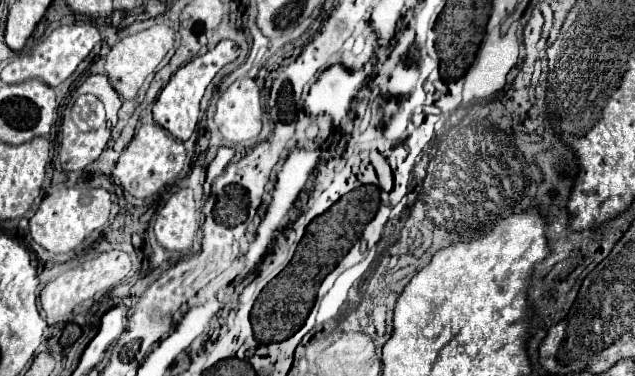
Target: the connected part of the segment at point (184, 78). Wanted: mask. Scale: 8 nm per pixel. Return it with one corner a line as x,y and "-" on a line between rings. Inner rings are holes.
230,39
220,41
214,49
210,49
208,53
192,59
190,63
186,63
184,67
180,67
168,81
168,85
164,89
178,89
178,91
162,91
158,101
154,103
154,119
160,127
164,127
170,135
174,135
180,141
190,139
190,135
196,129
196,123
200,119
200,99
204,95
204,89
208,87
208,83
212,81
212,77
226,65
232,63
238,57
238,45

